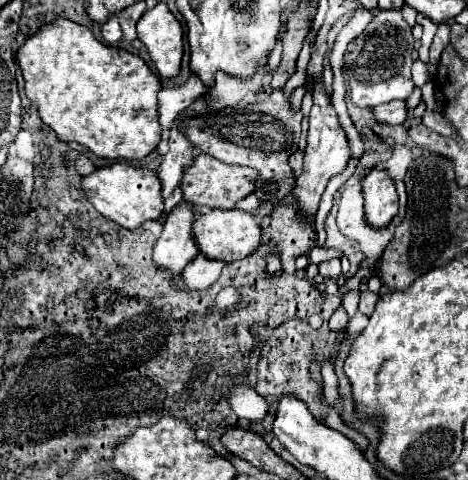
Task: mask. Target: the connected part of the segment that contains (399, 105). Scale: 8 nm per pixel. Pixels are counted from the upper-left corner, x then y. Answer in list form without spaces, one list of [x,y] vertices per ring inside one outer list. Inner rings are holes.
[[[387,102],[381,104],[377,108],[373,108],[373,118],[377,118],[377,122],[387,124],[387,126],[397,126],[403,124],[407,120],[407,110],[405,110],[405,102]]]

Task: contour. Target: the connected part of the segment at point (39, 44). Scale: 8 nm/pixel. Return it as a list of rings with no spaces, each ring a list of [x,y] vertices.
[[[57,18],[51,24],[43,24],[25,40],[17,50],[17,64],[25,78],[27,98],[37,106],[41,120],[55,130],[59,140],[79,142],[95,156],[109,160],[143,158],[157,148],[161,140],[161,128],[157,122],[157,92],[161,90],[161,82],[139,56],[95,40],[87,26]]]

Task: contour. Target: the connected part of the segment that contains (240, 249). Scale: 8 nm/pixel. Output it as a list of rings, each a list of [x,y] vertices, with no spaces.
[[[211,210],[193,222],[193,236],[199,252],[205,258],[217,258],[221,262],[233,262],[249,256],[261,244],[261,228],[255,218],[243,210]]]

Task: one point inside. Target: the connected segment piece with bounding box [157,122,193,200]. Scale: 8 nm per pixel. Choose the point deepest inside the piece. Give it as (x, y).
(180, 154)

